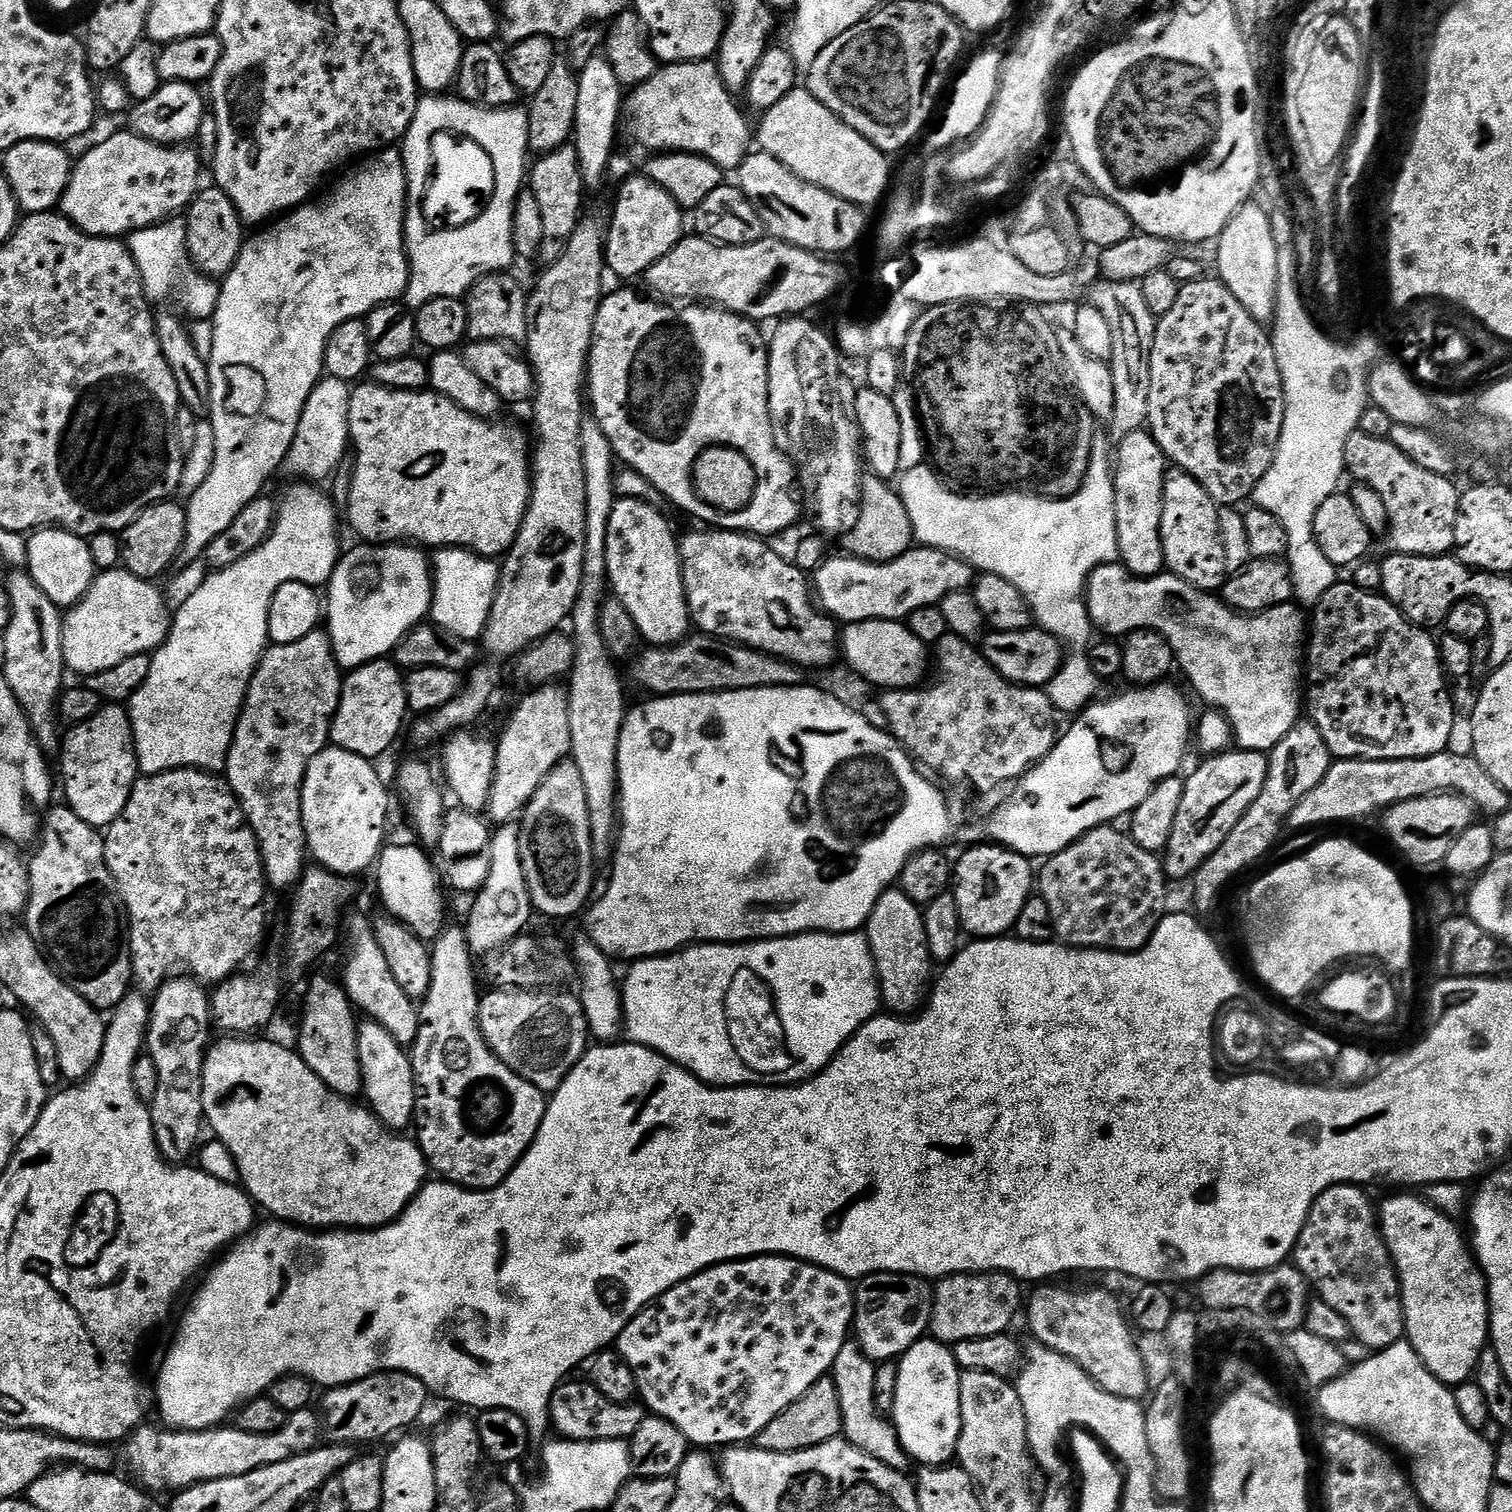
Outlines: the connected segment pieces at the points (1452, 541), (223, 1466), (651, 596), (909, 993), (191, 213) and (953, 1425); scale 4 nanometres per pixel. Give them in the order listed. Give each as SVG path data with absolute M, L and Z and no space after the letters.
M1358 430L1346 438L1344 447L1344 466L1347 475L1357 484L1370 486L1370 490L1376 491L1386 502L1386 514L1388 515L1388 534L1386 543L1395 554L1407 556L1447 556L1456 547L1456 523L1458 522L1458 506L1462 495L1461 489L1455 488L1449 477L1439 476L1430 470L1422 470L1415 462L1410 462L1398 446L1388 439L1373 438L1371 434L1362 434Z
M307 1407L291 1413L282 1430L274 1434L250 1434L235 1426L217 1426L201 1432L181 1432L167 1426L141 1426L123 1445L122 1460L128 1463L131 1479L139 1487L152 1494L176 1494L185 1488L193 1488L195 1484L238 1478L262 1466L274 1466L274 1462L286 1462L286 1458L306 1454L318 1444L318 1416L312 1411Z
M617 499L606 530L606 566L611 595L620 600L626 610L630 610L630 618L634 618L634 626L638 626L641 637L652 646L671 646L679 644L689 635L690 617L688 600L684 596L678 536L672 533L667 518L660 510L657 505L641 500Z
M899 887L889 888L880 895L874 910L868 916L866 935L872 951L872 961L876 963L876 978L880 981L883 1007L892 1014L915 1013L921 1007L922 997L933 979L932 968L934 969L932 955L926 946L926 926L921 905L906 898Z
M215 186L201 187L186 209L184 229L188 243L188 256L196 265L196 269L213 278L227 276L229 270L236 265L240 248L246 239L245 225L228 195Z
M931 1338L919 1340L899 1357L896 1370L898 1386L890 1419L896 1425L902 1446L917 1465L944 1466L955 1457L962 1430L958 1394L961 1371L956 1364L955 1351Z

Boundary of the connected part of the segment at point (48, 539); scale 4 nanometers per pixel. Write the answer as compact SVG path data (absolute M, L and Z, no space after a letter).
M51 527L33 531L27 541L28 575L57 608L73 608L88 593L88 588L98 575L98 569L90 558L87 539L64 532L61 528Z

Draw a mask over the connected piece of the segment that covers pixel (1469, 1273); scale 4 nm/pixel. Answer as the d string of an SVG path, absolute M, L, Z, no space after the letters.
M1420 1194L1414 1196L1388 1196L1384 1201L1378 1204L1378 1223L1380 1225L1380 1236L1384 1244L1388 1247L1388 1252L1392 1255L1392 1263L1396 1265L1396 1279L1400 1281L1400 1301L1404 1307L1404 1330L1407 1343L1411 1344L1412 1349L1422 1358L1426 1370L1434 1374L1443 1384L1455 1386L1457 1384L1466 1384L1473 1379L1476 1363L1482 1354L1482 1350L1489 1343L1490 1333L1488 1331L1488 1285L1484 1283L1484 1273L1480 1271L1480 1265L1477 1264L1475 1255L1470 1247L1469 1241L1460 1233L1460 1228L1455 1219L1440 1213L1423 1199Z

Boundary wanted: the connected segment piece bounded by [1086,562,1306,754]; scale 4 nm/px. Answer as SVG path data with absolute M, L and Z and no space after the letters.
M1103 564L1101 568L1095 568L1088 575L1088 586L1086 589L1086 599L1088 602L1088 616L1092 619L1093 629L1104 631L1103 635L1108 638L1124 638L1129 634L1141 630L1151 630L1157 632L1159 636L1167 640L1172 647L1172 655L1175 663L1184 671L1186 679L1192 683L1192 688L1205 700L1209 709L1222 712L1228 719L1228 725L1232 727L1232 735L1235 743L1245 752L1263 752L1265 754L1272 751L1274 746L1287 732L1292 729L1302 716L1302 641L1306 636L1306 620L1300 617L1301 609L1295 603L1283 604L1277 608L1271 608L1265 612L1255 614L1245 614L1235 612L1224 603L1223 599L1217 598L1211 592L1203 592L1200 588L1195 588L1186 583L1182 578L1171 574L1161 574L1159 576L1133 576L1123 564Z

